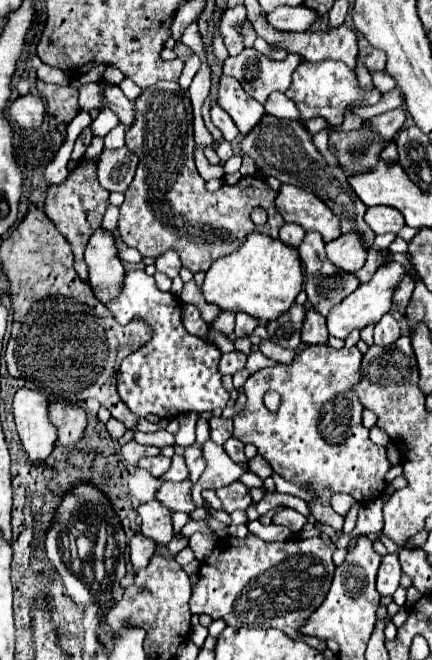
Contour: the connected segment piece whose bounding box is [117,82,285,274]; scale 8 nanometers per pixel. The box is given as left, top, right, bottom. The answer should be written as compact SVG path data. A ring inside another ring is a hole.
M157 82L151 86L151 90L143 90L143 94L135 100L137 118L135 124L127 130L125 144L129 150L133 150L139 156L139 166L135 172L133 182L125 190L125 202L121 204L121 216L119 216L119 234L121 240L137 248L143 256L161 256L167 250L175 250L181 256L181 262L185 268L189 268L193 274L205 272L217 258L231 254L239 246L243 246L247 234L261 232L271 238L279 238L279 228L285 224L283 218L279 218L279 212L275 208L277 192L265 184L265 180L257 176L243 176L235 186L223 184L217 192L209 192L203 186L203 178L199 176L193 160L193 110L189 94L177 84L177 82ZM253 208L265 208L267 210L267 224L257 226L251 220Z

